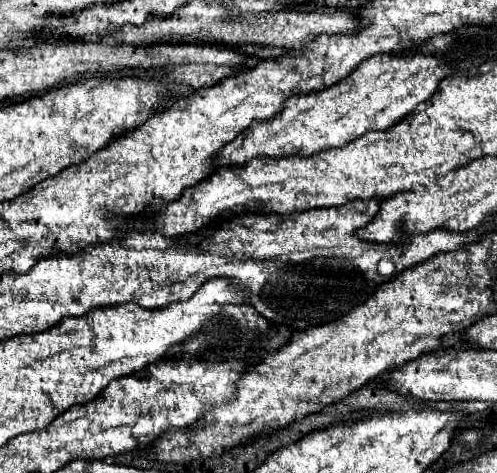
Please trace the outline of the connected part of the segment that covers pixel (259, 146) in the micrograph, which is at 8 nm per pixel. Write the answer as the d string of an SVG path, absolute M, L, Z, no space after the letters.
M379 53L365 59L351 75L321 91L299 93L285 101L283 113L267 121L253 121L235 141L225 145L219 165L243 165L253 157L313 155L321 149L343 147L367 131L385 131L409 115L419 103L427 101L451 67L437 55L391 55Z

